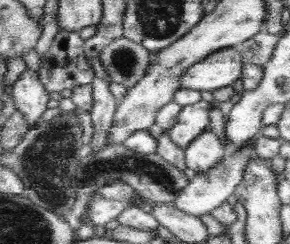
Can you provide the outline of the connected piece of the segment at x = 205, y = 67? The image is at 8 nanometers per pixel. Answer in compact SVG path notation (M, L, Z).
M234 47L219 49L189 67L181 77L180 87L210 92L225 88L241 77L241 65Z

